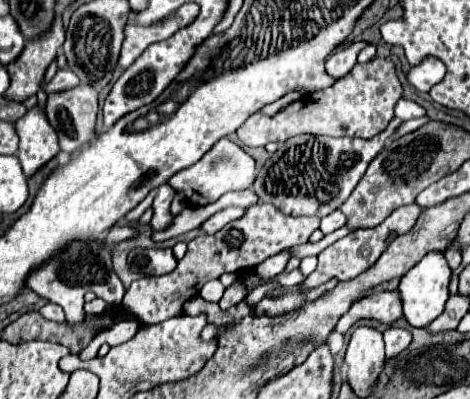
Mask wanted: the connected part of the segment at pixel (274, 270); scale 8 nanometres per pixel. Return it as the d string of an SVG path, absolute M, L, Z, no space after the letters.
M284 250L275 256L267 258L259 264L256 267L256 273L259 274L264 280L269 280L284 270L290 258L290 253L287 250Z

